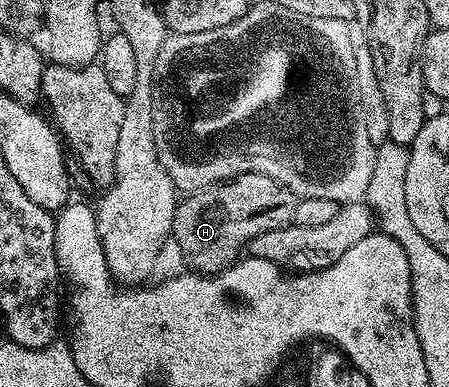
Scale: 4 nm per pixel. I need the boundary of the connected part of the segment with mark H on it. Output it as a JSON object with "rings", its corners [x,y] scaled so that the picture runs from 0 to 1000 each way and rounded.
{"rings":[[[539,447],[468,486],[425,496],[388,543],[385,618],[421,690],[443,708],[483,708],[541,659],[570,605],[635,589],[655,566],[659,509],[650,491],[588,447]]]}

